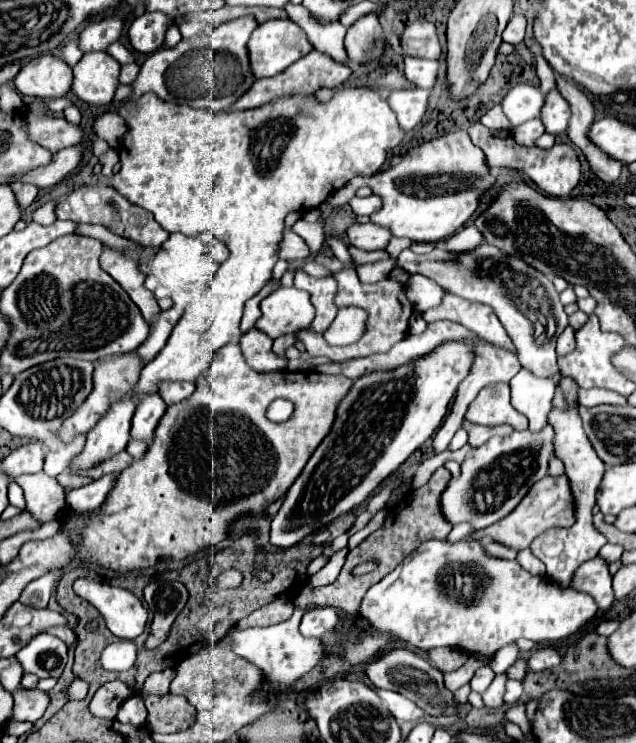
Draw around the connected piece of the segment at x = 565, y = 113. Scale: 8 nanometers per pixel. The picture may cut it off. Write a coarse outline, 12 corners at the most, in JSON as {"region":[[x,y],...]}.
{"region":[[551,89],[541,109],[547,133],[559,135],[571,117],[559,89]]}

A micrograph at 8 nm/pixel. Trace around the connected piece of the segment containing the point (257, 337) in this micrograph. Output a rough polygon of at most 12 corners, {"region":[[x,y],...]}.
{"region":[[259,329],[239,339],[247,365],[255,371],[287,367],[271,351],[273,341]]}

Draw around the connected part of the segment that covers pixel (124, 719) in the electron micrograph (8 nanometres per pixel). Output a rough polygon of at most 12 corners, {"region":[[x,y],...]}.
{"region":[[139,695],[119,707],[117,719],[141,727],[147,709]]}

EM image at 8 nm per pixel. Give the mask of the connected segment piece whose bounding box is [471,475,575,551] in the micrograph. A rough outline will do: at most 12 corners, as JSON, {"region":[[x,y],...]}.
{"region":[[565,475],[539,479],[503,521],[471,533],[515,551],[551,527],[571,527]]}

